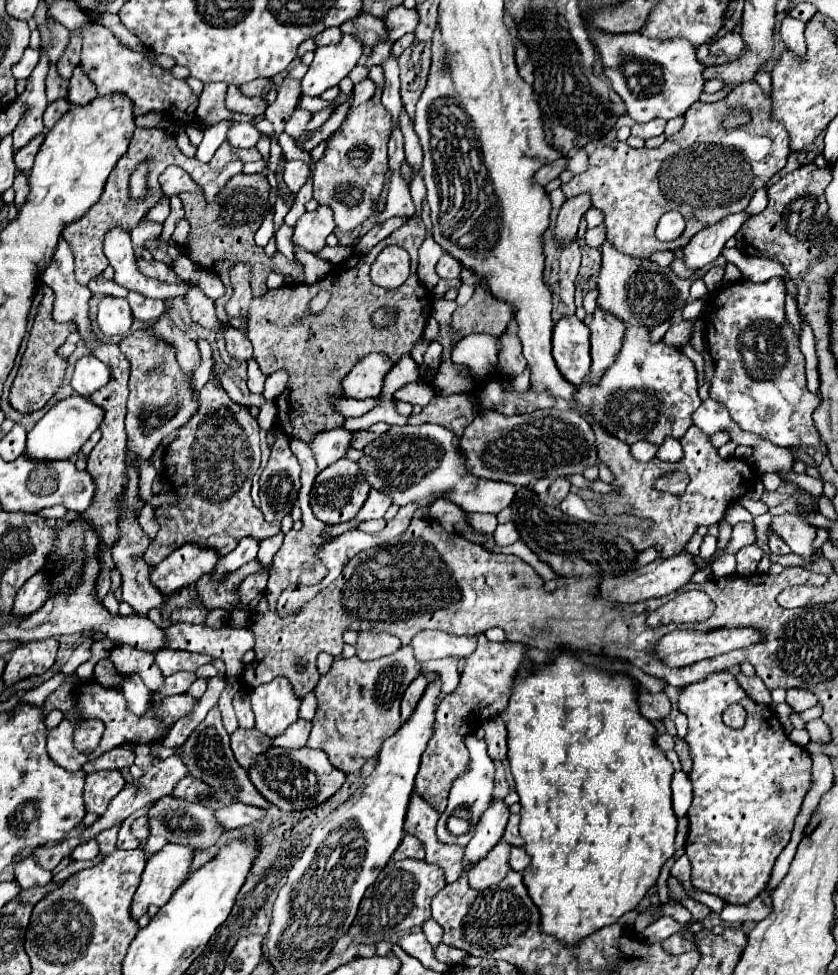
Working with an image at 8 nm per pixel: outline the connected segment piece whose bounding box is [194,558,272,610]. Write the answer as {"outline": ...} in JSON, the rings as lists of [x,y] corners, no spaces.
{"outline":[[[254,558],[252,562],[244,564],[240,570],[236,572],[228,572],[222,578],[216,578],[216,572],[204,574],[194,586],[202,598],[202,602],[208,610],[221,608],[227,610],[233,604],[238,604],[238,598],[234,596],[236,586],[240,584],[240,580],[248,574],[256,574],[256,572],[272,572],[272,564],[264,566],[258,562],[258,558]]]}

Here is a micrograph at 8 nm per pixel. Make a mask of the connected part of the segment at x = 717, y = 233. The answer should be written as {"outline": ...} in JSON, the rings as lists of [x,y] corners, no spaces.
{"outline":[[[740,212],[740,214],[734,214],[734,216],[728,216],[728,218],[720,220],[718,224],[714,224],[710,228],[700,230],[682,248],[682,252],[684,252],[682,262],[690,270],[700,270],[700,268],[706,268],[708,264],[712,264],[720,256],[724,244],[740,230],[740,226],[746,218],[748,216],[744,216],[744,212]]]}

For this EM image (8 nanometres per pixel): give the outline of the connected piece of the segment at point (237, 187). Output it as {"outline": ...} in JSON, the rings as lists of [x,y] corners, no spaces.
{"outline":[[[236,174],[234,178],[228,180],[224,192],[220,194],[220,200],[208,206],[202,194],[188,194],[188,192],[180,194],[180,200],[186,210],[186,220],[190,222],[188,246],[184,252],[194,264],[218,272],[226,288],[232,288],[230,268],[236,262],[246,262],[252,266],[252,294],[256,296],[268,290],[266,280],[272,272],[286,274],[288,268],[286,260],[270,260],[264,248],[254,244],[254,234],[270,212],[268,194],[270,194],[270,184],[264,174]]]}

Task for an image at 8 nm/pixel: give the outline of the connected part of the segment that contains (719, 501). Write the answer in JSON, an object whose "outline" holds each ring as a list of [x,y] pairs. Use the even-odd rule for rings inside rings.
{"outline":[[[594,424],[594,434],[596,434],[596,450],[598,450],[598,460],[602,464],[606,464],[616,480],[616,486],[622,486],[622,496],[616,498],[616,494],[604,496],[600,498],[602,506],[606,508],[606,516],[604,520],[598,520],[596,526],[604,528],[604,530],[616,530],[620,536],[632,540],[632,544],[636,544],[636,548],[646,550],[650,546],[654,546],[662,556],[674,556],[674,552],[684,552],[686,542],[690,540],[690,536],[696,532],[698,526],[710,526],[710,524],[718,524],[720,520],[724,520],[726,510],[732,502],[736,502],[738,498],[742,498],[750,486],[754,486],[754,468],[746,462],[746,460],[738,460],[738,458],[722,458],[718,454],[718,450],[712,446],[710,438],[704,436],[702,432],[698,432],[696,426],[690,426],[688,432],[682,436],[682,446],[684,446],[684,458],[680,462],[662,462],[658,458],[650,460],[650,462],[638,462],[632,452],[630,452],[630,444],[618,440],[616,436],[612,436],[610,432],[606,432],[600,424]],[[668,472],[686,472],[690,476],[688,488],[684,494],[680,496],[672,496],[668,492],[660,492],[654,488],[654,482],[662,476],[666,476]],[[616,514],[634,514],[638,518],[650,518],[654,520],[654,528],[648,532],[634,532],[630,528],[614,528],[608,524],[608,520]]]}

